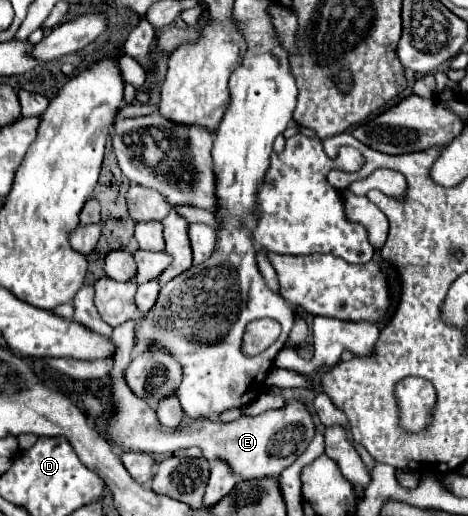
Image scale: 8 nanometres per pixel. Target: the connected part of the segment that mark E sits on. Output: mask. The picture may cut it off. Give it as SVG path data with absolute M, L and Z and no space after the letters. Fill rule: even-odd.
M130 319L130 323L118 325L112 333L112 341L116 343L114 367L110 371L110 403L114 407L114 415L106 423L106 433L110 435L114 445L126 451L142 451L150 455L172 455L178 449L188 449L196 445L202 451L202 457L206 457L208 461L222 459L240 479L278 477L306 451L310 439L314 437L314 423L306 407L298 401L288 401L282 409L266 411L258 417L240 417L232 423L196 419L182 429L162 427L156 419L156 411L128 389L122 375L130 363L134 349L134 325L136 323Z

